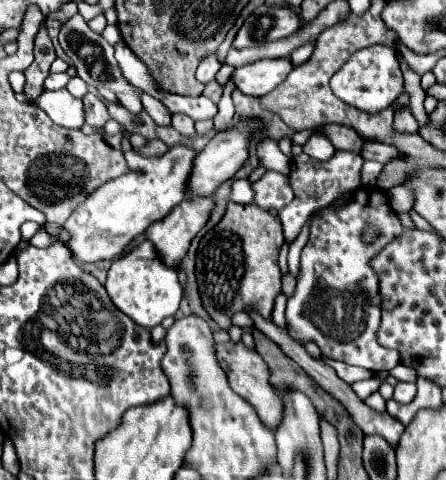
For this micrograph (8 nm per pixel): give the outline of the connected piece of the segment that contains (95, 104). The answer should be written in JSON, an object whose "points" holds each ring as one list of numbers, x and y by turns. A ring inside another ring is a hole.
{"points":[[92,92,82,100,82,104,84,104,86,124,94,126,94,128,104,128,104,124,110,120,106,104,96,94,92,94]]}

